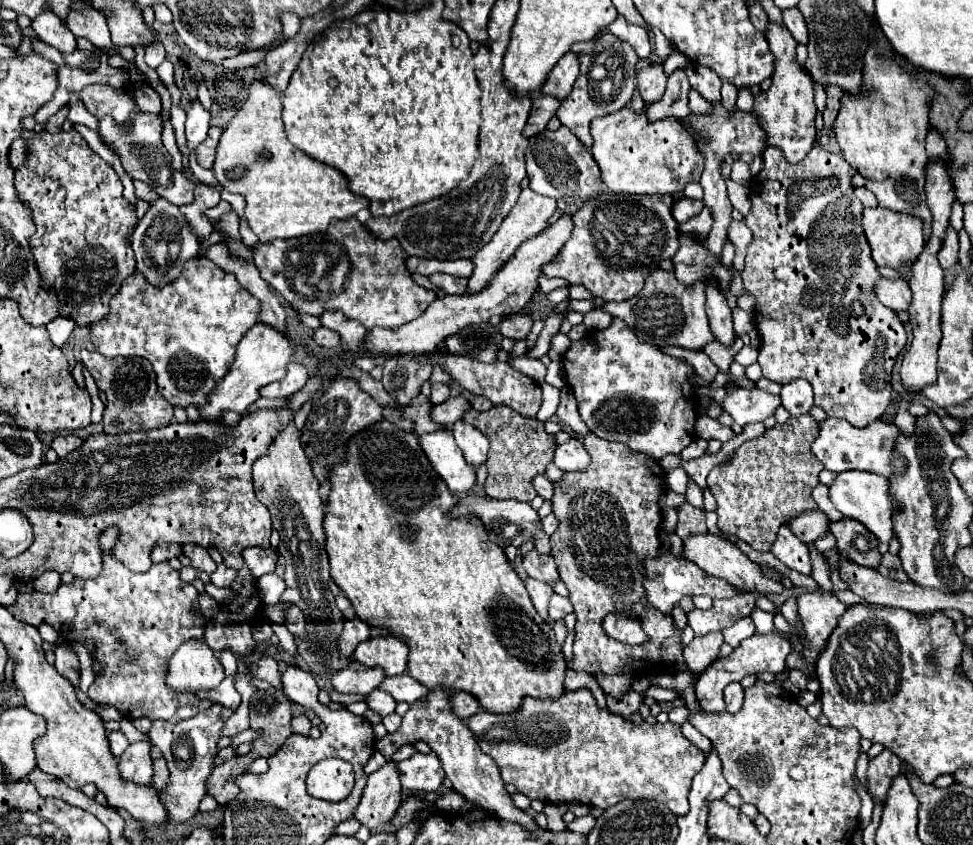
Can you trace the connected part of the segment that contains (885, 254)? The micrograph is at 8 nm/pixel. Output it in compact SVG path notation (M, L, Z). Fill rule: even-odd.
M865 208L863 210L863 228L871 246L871 256L879 268L899 268L913 264L923 250L923 222L911 218L909 214L891 212L887 208Z

